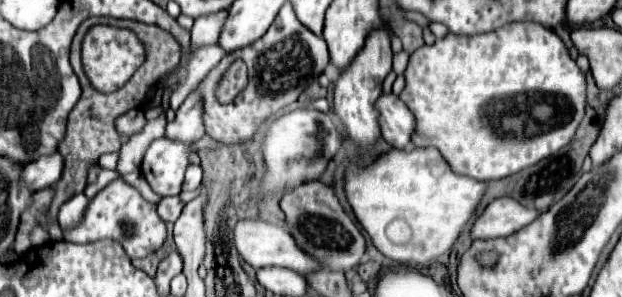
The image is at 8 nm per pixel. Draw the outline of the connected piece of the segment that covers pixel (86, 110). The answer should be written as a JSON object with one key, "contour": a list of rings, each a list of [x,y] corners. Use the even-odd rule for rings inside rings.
{"contour":[[[88,17],[76,31],[74,35],[74,47],[72,47],[72,53],[70,53],[70,63],[72,63],[72,69],[76,73],[76,77],[80,79],[80,85],[82,85],[82,97],[80,97],[80,103],[72,109],[70,117],[68,117],[68,127],[66,127],[66,135],[64,139],[60,141],[58,145],[58,151],[62,153],[64,157],[64,175],[62,179],[54,185],[56,187],[56,197],[50,205],[50,221],[56,221],[58,217],[58,211],[60,207],[74,195],[82,193],[84,187],[86,187],[86,179],[88,179],[88,169],[92,165],[98,163],[100,155],[104,153],[118,153],[120,151],[120,137],[114,129],[114,119],[130,109],[140,109],[138,105],[142,105],[148,89],[164,75],[168,73],[170,69],[174,69],[180,61],[180,43],[164,29],[160,27],[154,27],[154,25],[146,25],[146,23],[140,23],[140,21],[124,21],[124,19],[110,19],[110,17]],[[98,23],[106,23],[106,25],[114,25],[114,27],[126,27],[130,31],[134,31],[138,35],[138,39],[146,45],[146,51],[148,51],[148,57],[146,57],[146,63],[132,75],[132,79],[118,91],[114,93],[98,93],[96,89],[92,89],[88,77],[84,75],[82,71],[82,63],[80,63],[80,45],[82,45],[82,37],[84,33],[92,27],[92,25],[98,25]],[[84,101],[92,101],[92,105],[86,105]]]}

